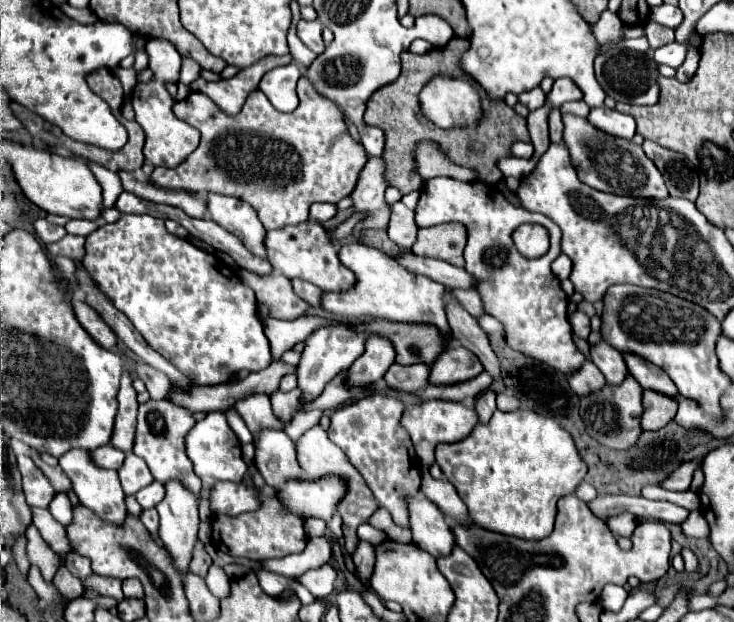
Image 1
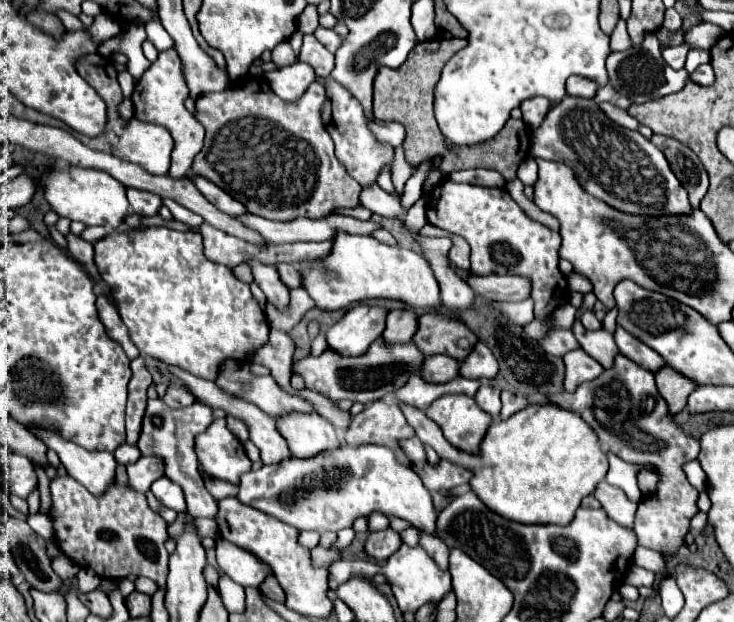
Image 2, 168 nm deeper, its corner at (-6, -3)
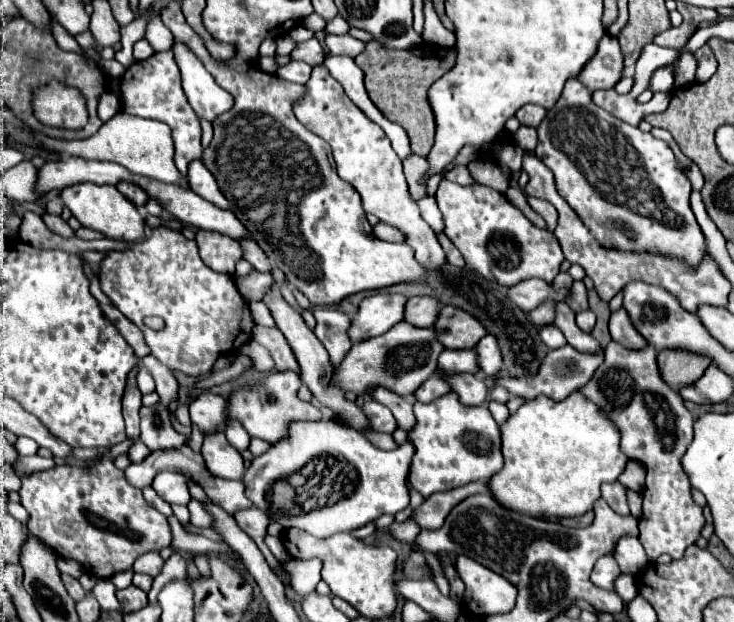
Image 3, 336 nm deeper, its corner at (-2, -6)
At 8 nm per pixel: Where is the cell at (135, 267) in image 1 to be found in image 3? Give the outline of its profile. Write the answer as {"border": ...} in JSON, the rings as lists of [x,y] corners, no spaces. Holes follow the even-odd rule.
{"border":[[[157,227],[149,239],[133,243],[127,271],[125,251],[109,251],[101,261],[99,279],[103,293],[107,293],[113,305],[145,333],[151,355],[173,371],[183,371],[193,377],[205,375],[221,355],[235,353],[251,339],[251,311],[237,291],[233,277],[211,271],[201,261],[197,243],[185,239],[181,231]],[[149,315],[163,317],[165,327],[161,331],[147,327],[143,319]]]}

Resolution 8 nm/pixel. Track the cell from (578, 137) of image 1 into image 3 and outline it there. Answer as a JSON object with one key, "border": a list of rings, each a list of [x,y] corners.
{"border":[[[577,75],[567,79],[561,99],[547,111],[537,131],[539,145],[535,157],[553,171],[559,195],[575,209],[599,245],[681,259],[689,267],[697,267],[703,257],[709,255],[705,235],[689,207],[691,183],[687,175],[683,175],[671,147],[651,133],[643,133],[639,127],[631,127],[597,107],[591,101],[591,91],[579,83]]]}

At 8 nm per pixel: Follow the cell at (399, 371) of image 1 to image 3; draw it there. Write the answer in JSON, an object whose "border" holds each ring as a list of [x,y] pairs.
{"border":[[[445,349],[439,355],[439,367],[449,373],[479,373],[481,369],[475,349],[463,349],[463,351]]]}

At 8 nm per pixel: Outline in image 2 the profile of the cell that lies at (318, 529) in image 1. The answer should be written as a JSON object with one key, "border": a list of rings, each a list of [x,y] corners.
{"border":[[[300,531],[299,544],[310,549],[316,547],[320,540],[320,534],[316,531]]]}

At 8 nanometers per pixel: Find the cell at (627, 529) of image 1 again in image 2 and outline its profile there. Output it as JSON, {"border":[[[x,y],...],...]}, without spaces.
{"border":[[[601,480],[593,492],[593,496],[601,502],[603,510],[613,518],[619,526],[631,530],[635,522],[635,512],[637,512],[637,502],[631,502],[623,490],[607,484]]]}

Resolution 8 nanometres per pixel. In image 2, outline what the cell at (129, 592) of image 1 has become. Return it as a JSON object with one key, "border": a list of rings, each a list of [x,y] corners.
{"border":[[[139,576],[139,578],[135,580],[135,590],[137,590],[137,592],[143,592],[143,594],[153,596],[153,594],[157,592],[157,584],[155,584],[153,580],[147,580],[147,578]]]}

